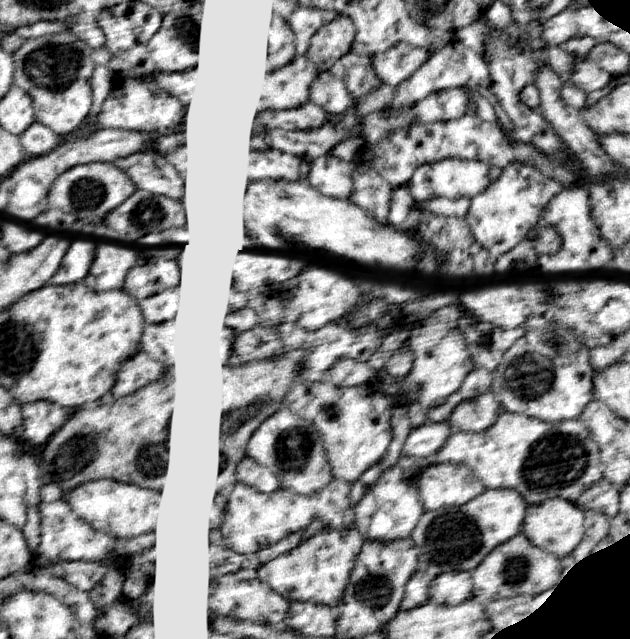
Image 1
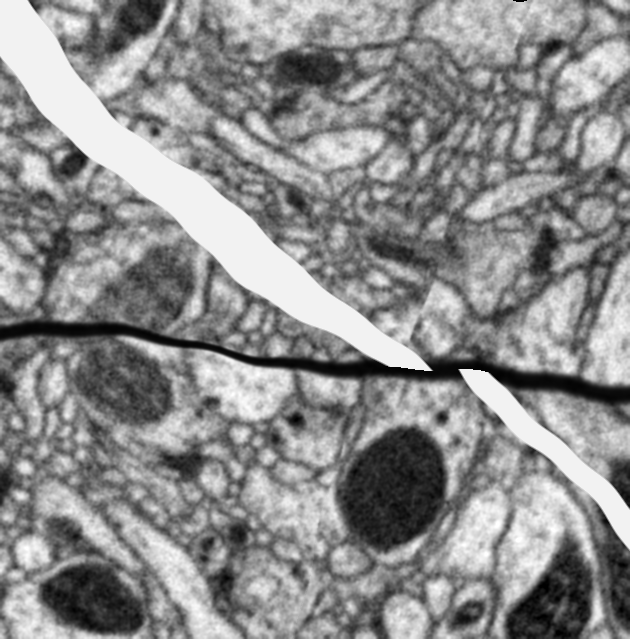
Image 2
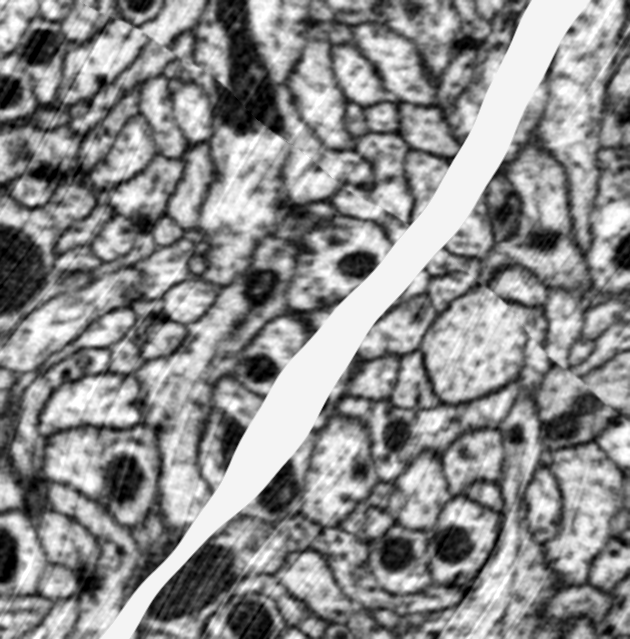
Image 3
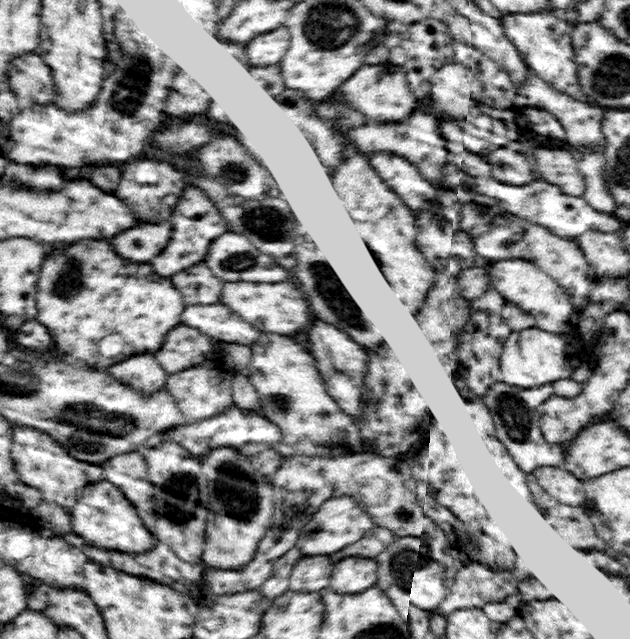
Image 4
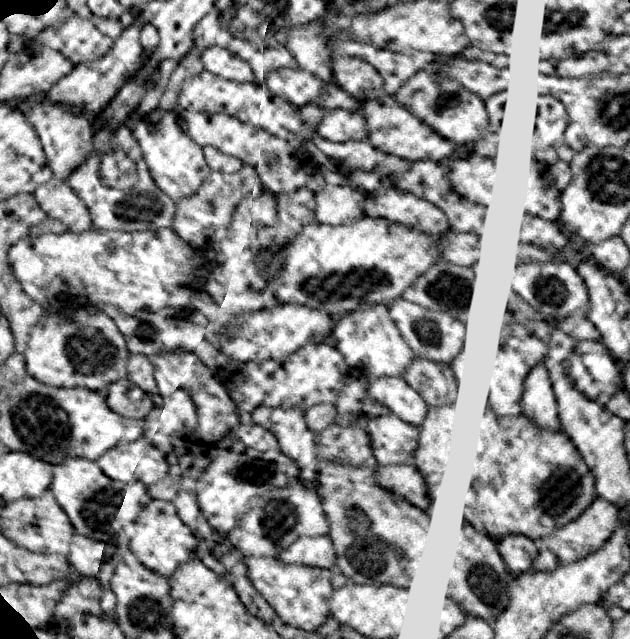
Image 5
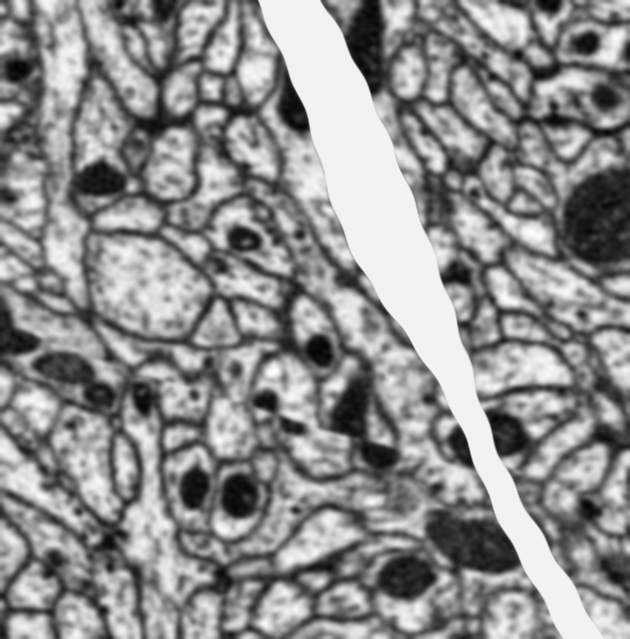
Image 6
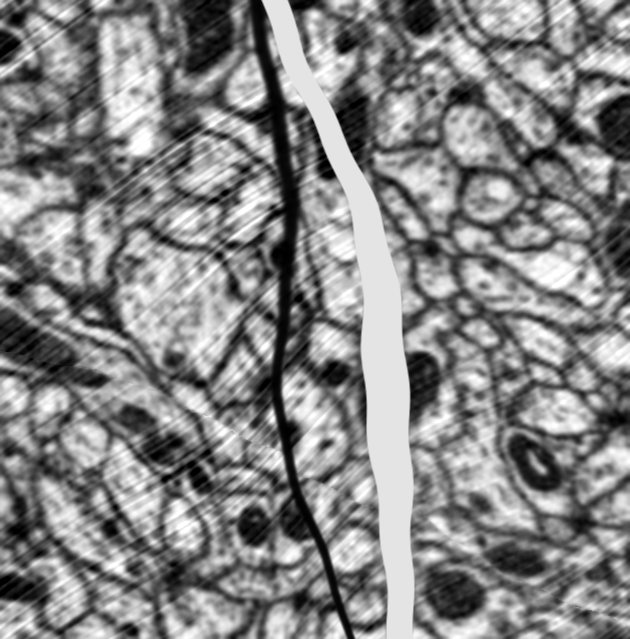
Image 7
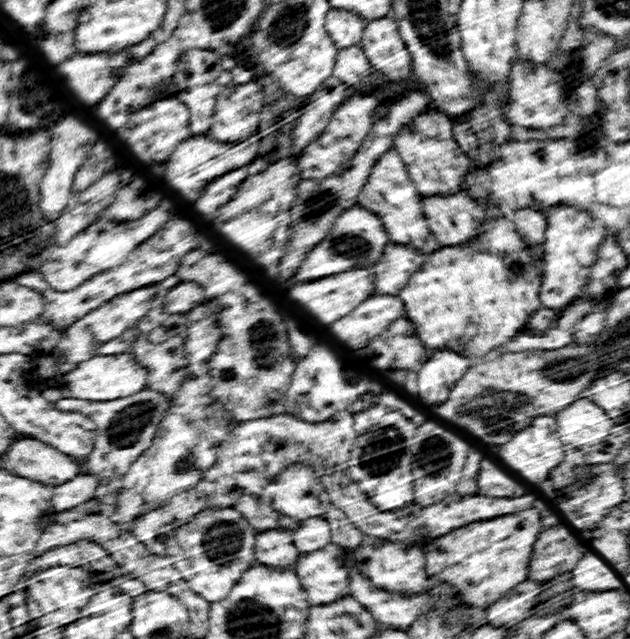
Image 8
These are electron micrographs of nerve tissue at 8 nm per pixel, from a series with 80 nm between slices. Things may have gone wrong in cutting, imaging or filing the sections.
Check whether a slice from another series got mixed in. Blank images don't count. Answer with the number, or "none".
2

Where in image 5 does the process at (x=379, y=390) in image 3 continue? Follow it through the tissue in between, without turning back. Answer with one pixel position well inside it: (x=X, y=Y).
(x=406, y=404)

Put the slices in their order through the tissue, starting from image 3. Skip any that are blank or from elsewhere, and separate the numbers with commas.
3, 6, 7, 8, 4, 5, 1

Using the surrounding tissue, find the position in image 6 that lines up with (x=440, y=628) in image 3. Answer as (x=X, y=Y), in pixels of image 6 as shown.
(x=198, y=578)

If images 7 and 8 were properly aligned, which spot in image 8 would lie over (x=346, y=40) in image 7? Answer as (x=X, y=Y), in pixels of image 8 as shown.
(x=292, y=27)

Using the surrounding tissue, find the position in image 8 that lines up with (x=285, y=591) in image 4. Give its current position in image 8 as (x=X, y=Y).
(x=335, y=542)

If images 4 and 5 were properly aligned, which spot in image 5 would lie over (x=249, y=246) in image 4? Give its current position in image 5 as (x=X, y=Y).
(x=439, y=319)

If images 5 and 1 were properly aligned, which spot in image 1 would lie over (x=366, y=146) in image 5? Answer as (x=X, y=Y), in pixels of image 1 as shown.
(x=312, y=112)

